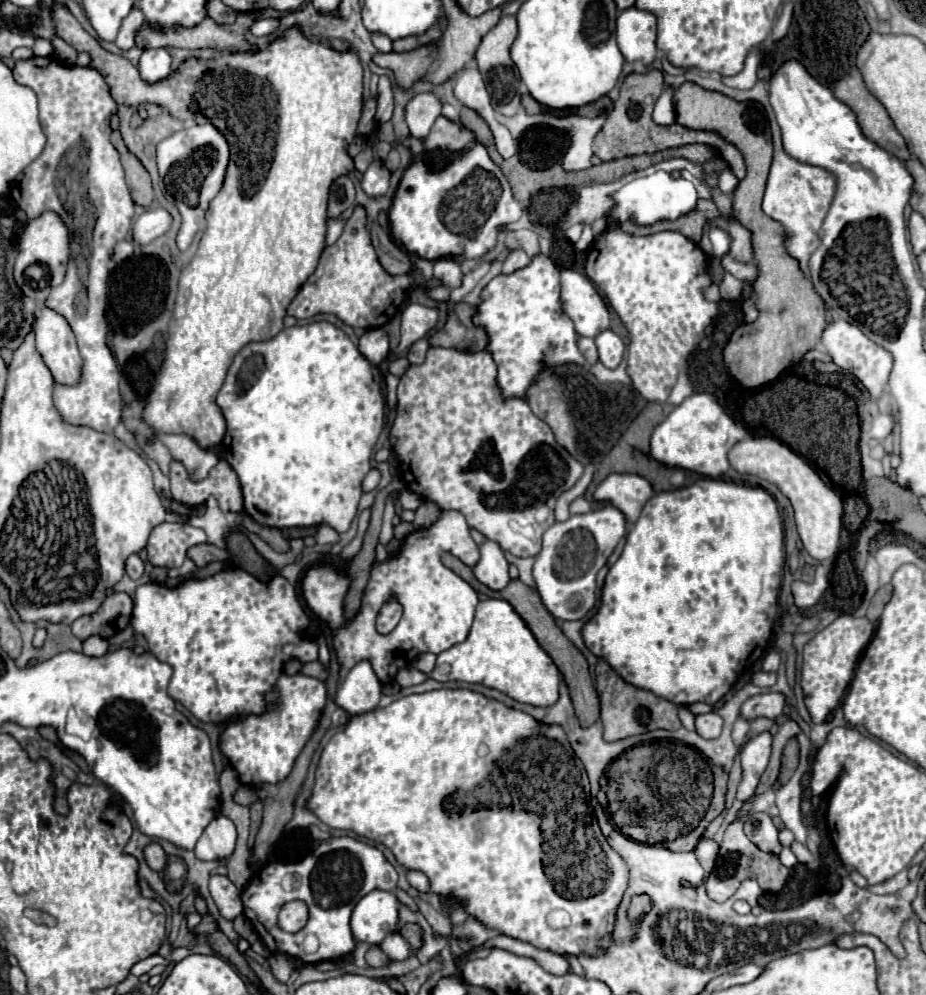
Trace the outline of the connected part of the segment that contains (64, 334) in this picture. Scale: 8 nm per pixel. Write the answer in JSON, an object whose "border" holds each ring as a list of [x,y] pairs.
{"border":[[[42,306],[36,320],[36,350],[60,384],[76,384],[82,368],[76,338],[66,318]]]}

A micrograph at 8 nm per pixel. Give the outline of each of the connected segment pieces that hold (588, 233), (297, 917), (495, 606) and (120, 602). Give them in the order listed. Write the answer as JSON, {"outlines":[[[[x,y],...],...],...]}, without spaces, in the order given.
{"outlines":[[[[585,226],[580,239],[575,243],[579,251],[587,250],[594,241],[594,235],[590,226]]],[[[300,900],[286,902],[278,914],[278,922],[290,924],[290,932],[298,932],[306,924],[306,904]]],[[[498,598],[480,600],[474,616],[472,630],[468,638],[446,652],[438,654],[436,668],[430,678],[438,682],[470,682],[482,684],[504,692],[506,696],[532,704],[532,706],[550,706],[558,700],[560,670],[552,658],[542,650],[526,622],[514,612],[512,604]]],[[[112,592],[106,596],[98,612],[92,616],[82,616],[72,624],[72,634],[82,642],[90,636],[110,638],[112,634],[124,630],[130,624],[134,602],[124,592]]]]}

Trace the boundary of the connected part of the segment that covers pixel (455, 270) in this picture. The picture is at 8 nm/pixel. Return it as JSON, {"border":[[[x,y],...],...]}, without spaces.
{"border":[[[440,258],[434,262],[434,278],[448,288],[462,286],[462,270],[454,258]]]}

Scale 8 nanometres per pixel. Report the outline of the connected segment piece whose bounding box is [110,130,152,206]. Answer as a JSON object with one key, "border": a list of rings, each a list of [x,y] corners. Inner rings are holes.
{"border":[[[112,132],[110,136],[110,142],[114,144],[114,148],[118,150],[120,154],[120,160],[122,160],[122,166],[126,170],[126,182],[128,182],[128,188],[132,192],[132,200],[140,206],[150,206],[152,202],[152,182],[150,182],[150,174],[146,172],[146,168],[142,166],[142,162],[126,148],[120,132]]]}

